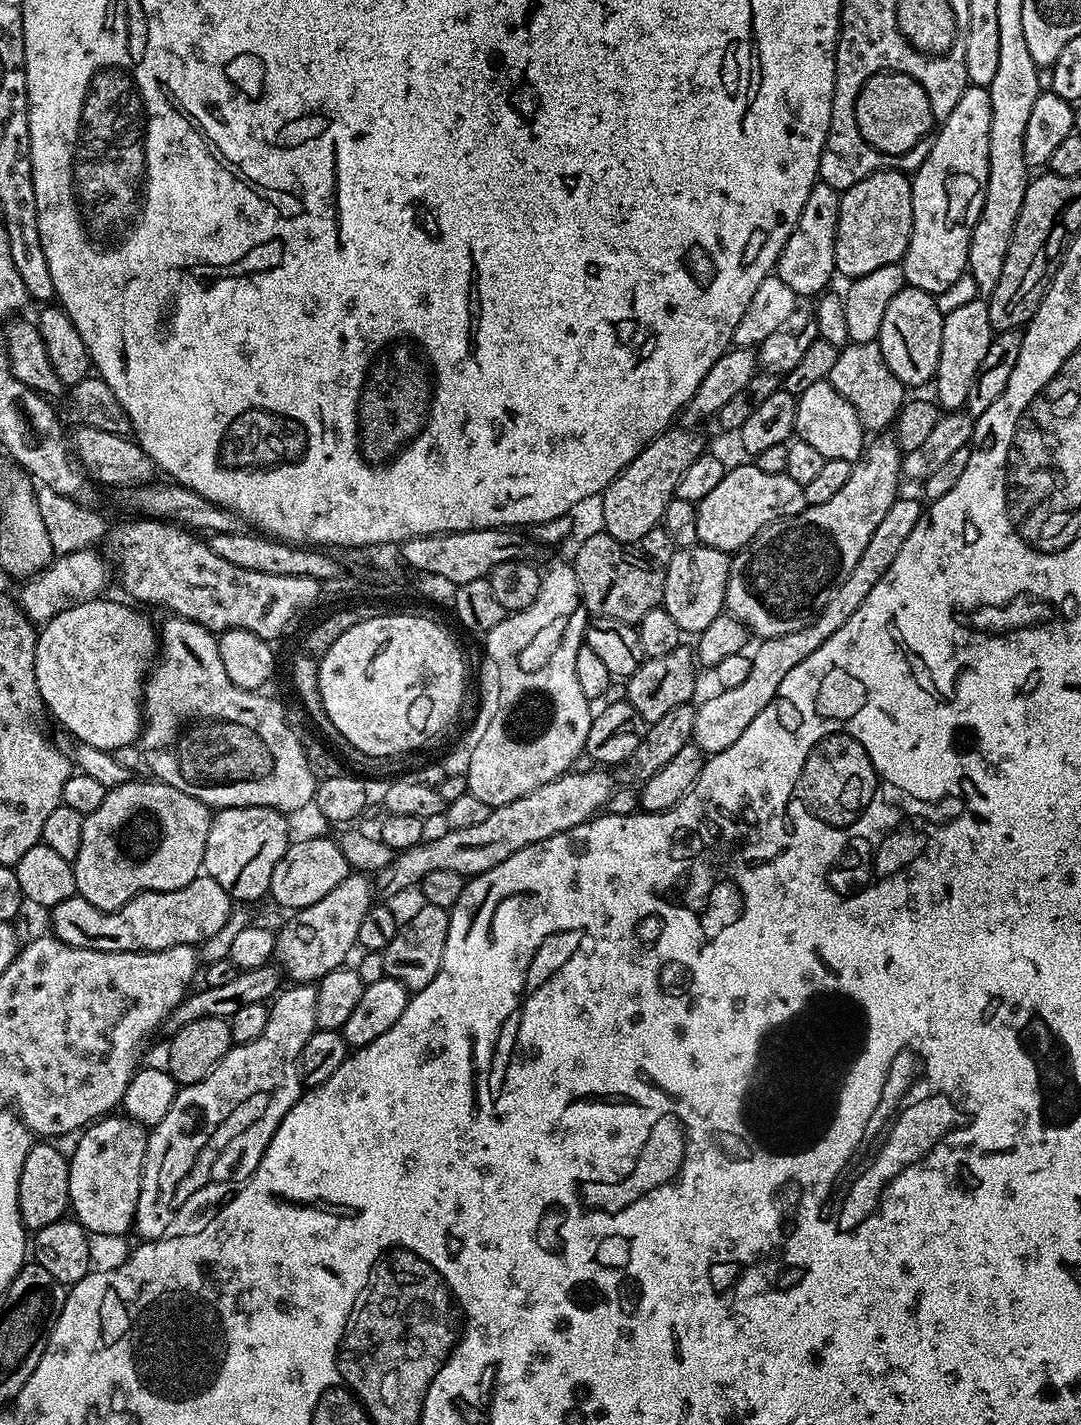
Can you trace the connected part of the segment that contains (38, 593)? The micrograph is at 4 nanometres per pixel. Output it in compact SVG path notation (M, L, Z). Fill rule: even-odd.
M95 547L78 550L76 553L56 556L48 567L38 575L25 579L20 588L18 603L28 619L33 622L47 622L62 609L81 600L94 600L108 584L110 564L103 555L99 556Z

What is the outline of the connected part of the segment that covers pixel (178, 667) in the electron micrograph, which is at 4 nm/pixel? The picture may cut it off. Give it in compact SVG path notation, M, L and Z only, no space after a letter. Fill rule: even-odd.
M169 615L168 621L158 628L158 659L151 665L150 671L144 681L144 691L142 693L142 731L138 741L138 747L142 753L143 763L148 764L148 768L153 777L159 783L169 784L182 794L190 794L190 798L198 798L203 804L208 805L209 809L219 810L222 808L249 808L258 806L259 808L272 808L275 812L290 813L298 810L300 806L315 801L316 785L318 783L315 774L310 770L306 762L306 754L302 750L302 742L298 732L288 725L288 720L284 717L284 708L272 696L263 696L265 693L260 690L234 686L226 674L226 666L222 666L222 658L218 654L219 639L198 622L183 620L180 616Z

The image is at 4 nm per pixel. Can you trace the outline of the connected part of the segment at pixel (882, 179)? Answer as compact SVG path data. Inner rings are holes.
M884 168L880 172L854 182L840 193L838 230L834 242L836 271L842 277L855 278L870 274L882 266L900 264L904 251L908 249L912 233L912 181L895 168Z

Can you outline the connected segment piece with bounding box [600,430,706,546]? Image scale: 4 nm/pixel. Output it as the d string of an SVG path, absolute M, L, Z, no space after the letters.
M665 430L661 432L660 435L654 437L652 441L615 476L611 484L609 484L602 493L604 505L601 506L600 512L604 515L604 524L602 524L603 531L613 536L620 544L625 546L635 545L642 538L642 534L646 534L646 530L657 527L657 525L663 521L666 506L676 495L678 478L682 478L682 474L686 474L686 469L689 468L690 462L694 462L694 458L704 455L706 451L704 440L696 433L696 430L684 430L688 432L672 431L673 430Z

